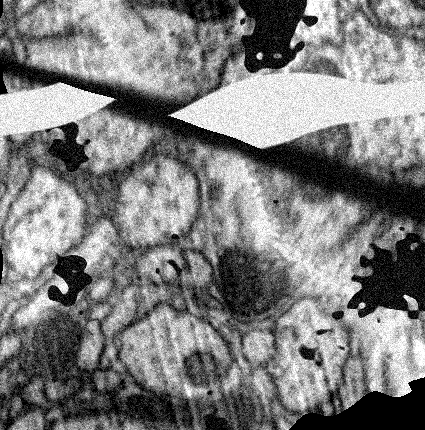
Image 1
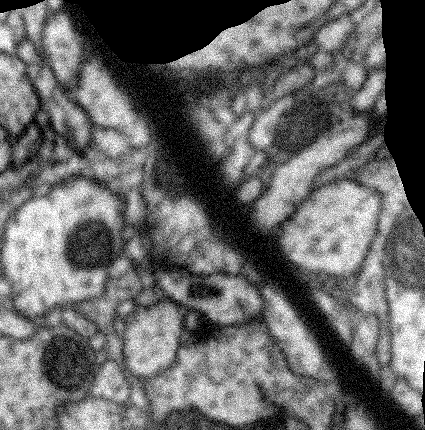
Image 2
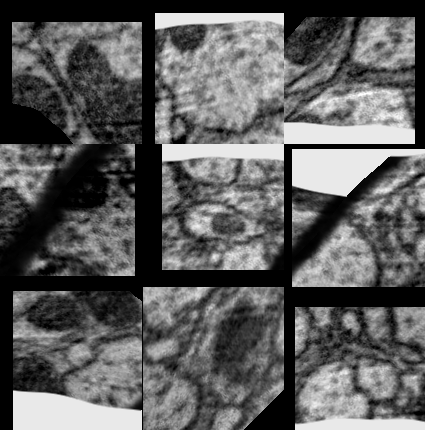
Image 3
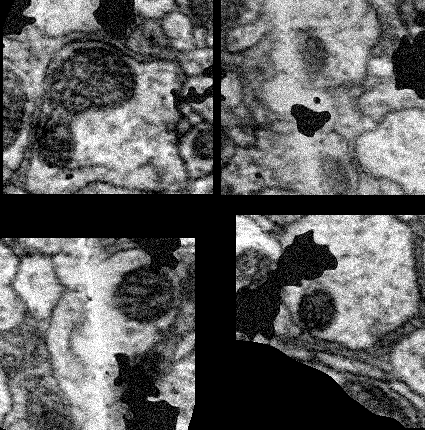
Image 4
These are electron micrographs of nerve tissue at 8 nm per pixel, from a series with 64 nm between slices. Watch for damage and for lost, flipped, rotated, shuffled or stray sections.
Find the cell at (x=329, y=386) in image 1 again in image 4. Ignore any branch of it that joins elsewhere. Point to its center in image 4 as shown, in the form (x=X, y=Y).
(x=418, y=150)

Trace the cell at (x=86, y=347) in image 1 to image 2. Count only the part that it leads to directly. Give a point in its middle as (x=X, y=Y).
(x=261, y=132)

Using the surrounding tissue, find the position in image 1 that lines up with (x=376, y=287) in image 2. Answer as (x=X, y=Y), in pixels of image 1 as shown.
(x=17, y=156)

